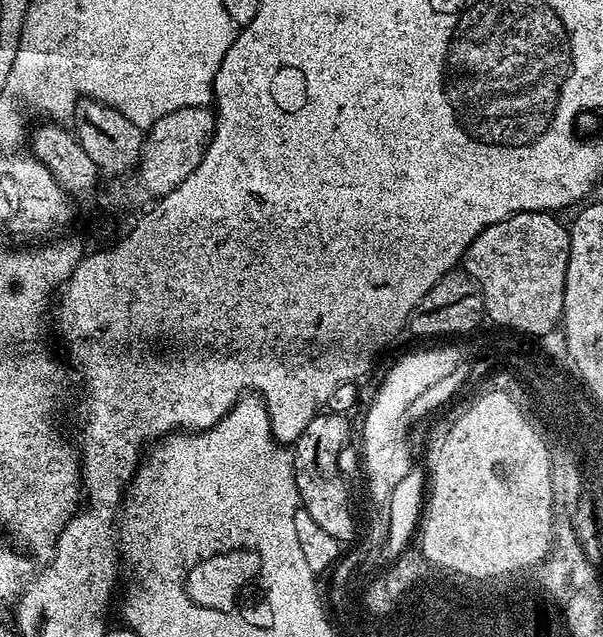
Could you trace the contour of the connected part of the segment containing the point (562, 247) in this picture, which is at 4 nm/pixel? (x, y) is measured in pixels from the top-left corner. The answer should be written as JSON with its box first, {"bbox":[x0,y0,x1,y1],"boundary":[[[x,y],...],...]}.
{"bbox":[463,212,569,292],"boundary":[[[519,212],[502,222],[482,230],[464,252],[463,271],[471,276],[476,287],[488,292],[564,292],[568,265],[569,229],[556,221],[550,212]]]}

